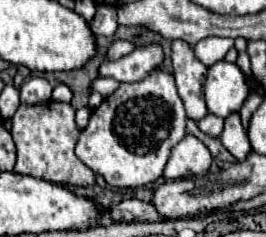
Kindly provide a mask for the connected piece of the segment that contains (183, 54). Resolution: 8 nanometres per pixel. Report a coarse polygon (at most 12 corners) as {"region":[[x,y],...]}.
{"region":[[173,41],[173,69],[187,117],[207,115],[207,67],[185,41]]}

